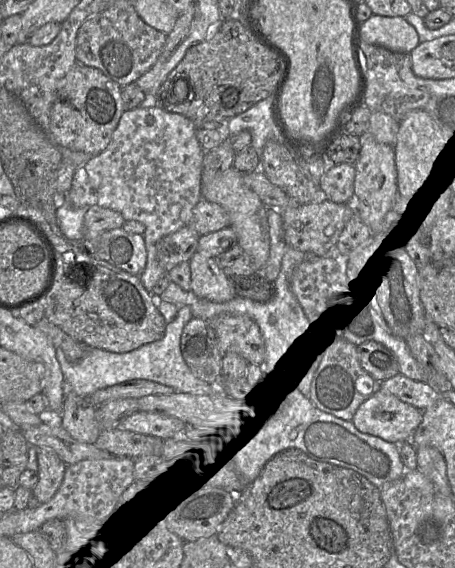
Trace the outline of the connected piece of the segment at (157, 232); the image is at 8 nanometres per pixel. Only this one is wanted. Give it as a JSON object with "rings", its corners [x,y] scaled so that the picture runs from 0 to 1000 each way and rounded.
{"rings":[[[321,181],[275,194],[237,259],[204,275],[182,292],[209,342],[209,359],[264,375],[275,387],[299,387],[319,398],[314,417],[323,461],[305,484],[310,498],[334,514],[343,496],[367,481],[345,454],[347,428],[363,415],[415,396],[422,371],[442,345],[446,278],[451,266],[431,241],[431,220],[407,204],[363,194],[349,183]]]}

